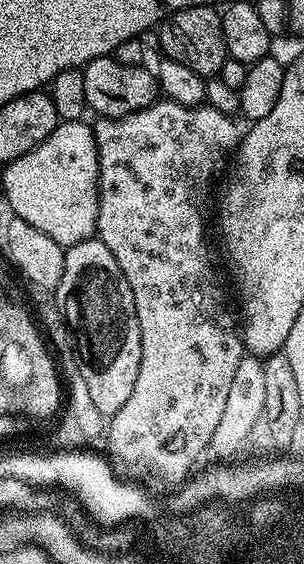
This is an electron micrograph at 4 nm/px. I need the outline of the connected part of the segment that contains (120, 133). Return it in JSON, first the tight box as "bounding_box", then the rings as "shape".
{"bounding_box":[93,100,245,488],"shape":[[[156,100],[151,105],[133,112],[129,116],[120,118],[96,117],[93,122],[95,143],[97,144],[97,160],[99,161],[99,211],[95,225],[99,241],[113,252],[113,260],[121,268],[125,280],[129,284],[129,292],[133,292],[133,304],[137,308],[137,324],[141,328],[141,368],[137,368],[137,384],[133,384],[133,392],[129,400],[121,404],[116,414],[110,415],[105,426],[105,443],[107,442],[106,457],[114,469],[124,479],[138,480],[148,486],[171,486],[178,488],[187,481],[196,469],[199,454],[207,450],[207,445],[216,441],[218,425],[221,424],[222,413],[225,412],[226,402],[232,396],[232,389],[236,385],[235,373],[239,370],[239,361],[245,355],[245,347],[241,337],[237,318],[231,315],[227,307],[227,298],[219,287],[219,278],[215,275],[215,266],[207,255],[207,242],[203,239],[203,205],[207,202],[207,193],[211,190],[211,177],[215,174],[215,165],[238,147],[241,141],[241,126],[234,117],[218,111],[209,105],[182,106],[176,102]]]}

